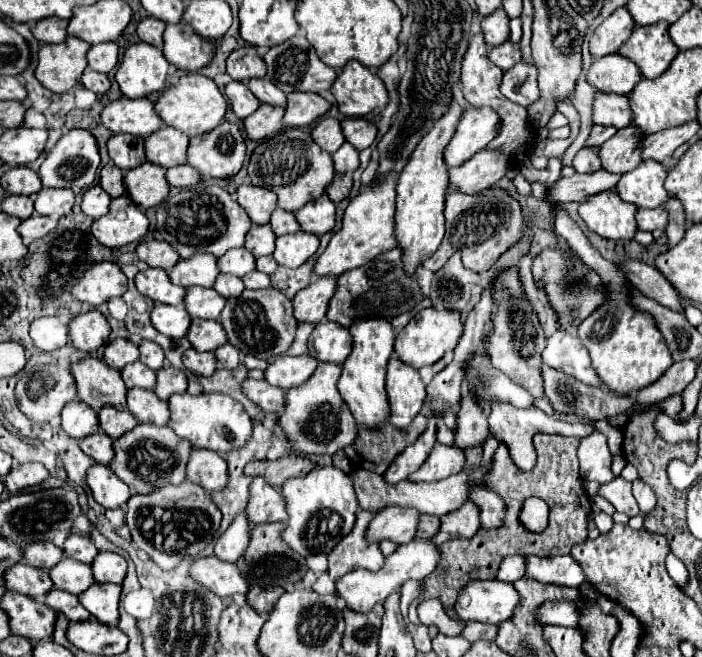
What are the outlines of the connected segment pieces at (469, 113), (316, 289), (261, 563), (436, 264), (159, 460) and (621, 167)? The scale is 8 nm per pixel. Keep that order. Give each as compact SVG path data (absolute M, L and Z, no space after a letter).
M468 106L456 124L456 132L450 138L448 148L444 150L444 162L448 166L460 166L476 152L484 150L496 136L498 122L500 120L496 120L496 112L492 112L492 108Z
M336 278L316 280L292 298L294 318L298 324L302 322L318 324L324 320L324 312L328 310L328 300L332 298L332 292L336 288L334 284L336 284Z
M260 524L250 528L250 544L242 558L238 560L238 570L246 578L250 586L286 586L296 584L306 574L306 558L298 552L292 552L284 540L280 540L280 532L284 530L284 524Z
M488 188L476 196L460 196L460 192L450 192L446 196L444 206L446 216L446 236L438 248L438 252L428 258L422 266L438 272L442 264L446 264L448 256L454 252L462 254L462 264L474 272L488 272L490 266L510 248L514 246L524 232L524 220L520 214L520 206L514 198L510 198L502 188Z
M138 424L132 432L120 436L114 444L114 460L110 462L112 472L130 486L132 492L146 494L166 484L180 484L186 478L186 462L192 452L188 440L176 436L170 426Z
M626 126L622 130L616 130L612 138L608 138L600 146L600 162L606 172L612 174L626 174L634 170L640 160L640 140L644 136L636 136L636 128Z

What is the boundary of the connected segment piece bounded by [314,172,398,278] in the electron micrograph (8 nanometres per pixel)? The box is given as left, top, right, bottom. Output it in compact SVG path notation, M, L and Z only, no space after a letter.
M392 172L384 176L380 182L372 182L362 194L358 194L346 208L342 218L342 228L332 236L330 244L314 264L314 276L340 276L346 270L360 268L374 260L378 254L396 248L394 238L394 206L396 206L396 180L398 176Z

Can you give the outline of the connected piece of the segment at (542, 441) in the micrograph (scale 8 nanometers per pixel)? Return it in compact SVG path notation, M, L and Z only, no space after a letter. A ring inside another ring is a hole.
M536 434L534 448L538 452L538 462L530 472L516 468L512 458L508 456L508 448L504 448L504 444L500 444L494 454L492 472L488 472L484 482L486 482L488 490L494 490L504 500L504 506L506 506L504 524L498 528L492 528L492 530L486 530L480 526L476 536L472 536L468 540L446 540L444 544L440 544L438 546L440 548L440 564L426 578L422 598L440 598L448 616L458 618L452 610L452 604L458 596L460 584L466 584L476 578L485 580L496 576L498 564L508 554L534 554L540 558L546 558L548 554L554 556L556 552L570 554L570 548L574 544L580 544L582 540L586 540L590 498L582 488L582 478L578 472L578 458L576 458L578 444L580 444L580 438ZM530 496L538 496L550 506L550 524L540 534L528 532L518 520L522 502Z

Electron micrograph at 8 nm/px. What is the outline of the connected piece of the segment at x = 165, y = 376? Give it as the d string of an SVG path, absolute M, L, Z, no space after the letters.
M164 366L156 372L158 380L156 380L156 396L160 400L168 400L172 394L176 392L186 392L186 374L174 366Z

